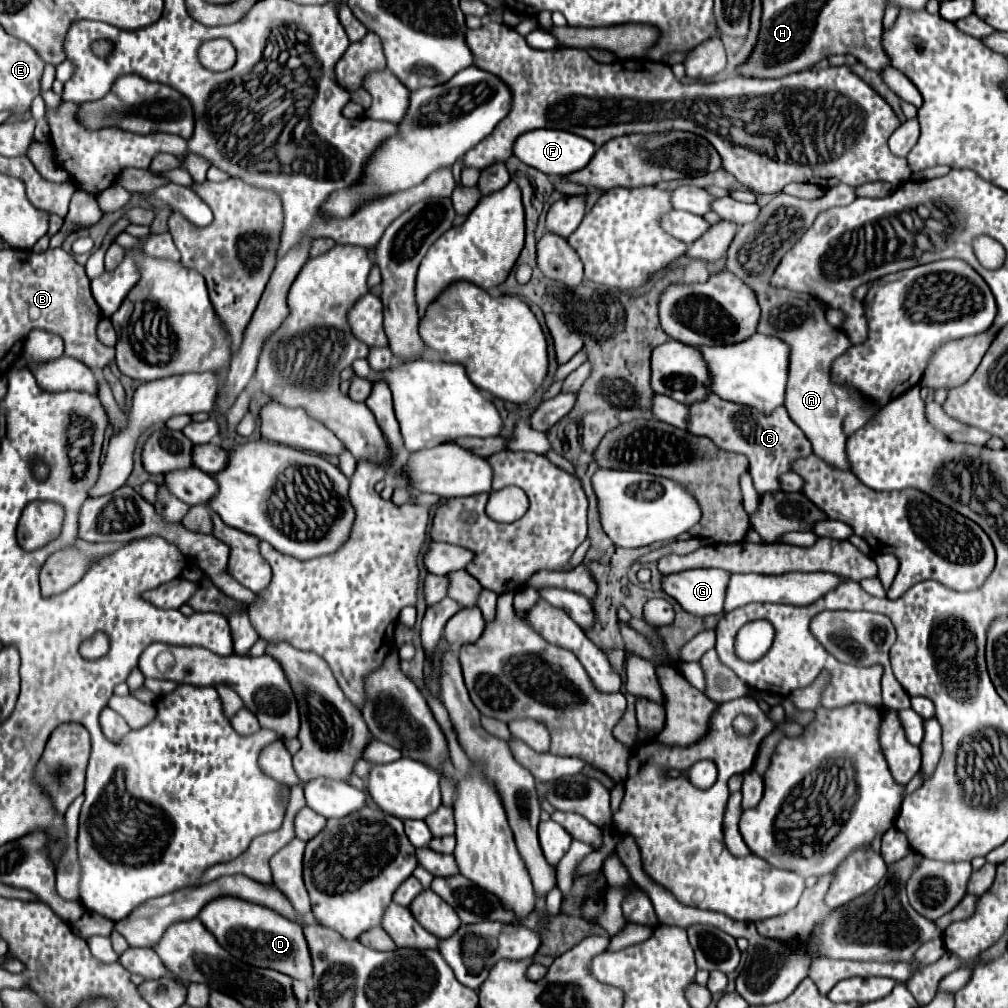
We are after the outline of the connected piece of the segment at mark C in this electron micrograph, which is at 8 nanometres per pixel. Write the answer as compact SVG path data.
M713 393L707 399L689 405L689 425L687 431L693 435L709 437L719 449L741 453L749 459L749 473L753 477L757 493L777 491L779 475L791 469L791 463L799 457L811 455L811 443L803 435L803 431L789 419L785 407L777 407L773 413L765 415L747 405L737 405L725 401Z

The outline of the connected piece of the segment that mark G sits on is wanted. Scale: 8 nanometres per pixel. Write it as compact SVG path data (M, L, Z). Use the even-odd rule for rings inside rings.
M689 569L661 577L661 589L687 613L721 615L729 573L721 569Z

